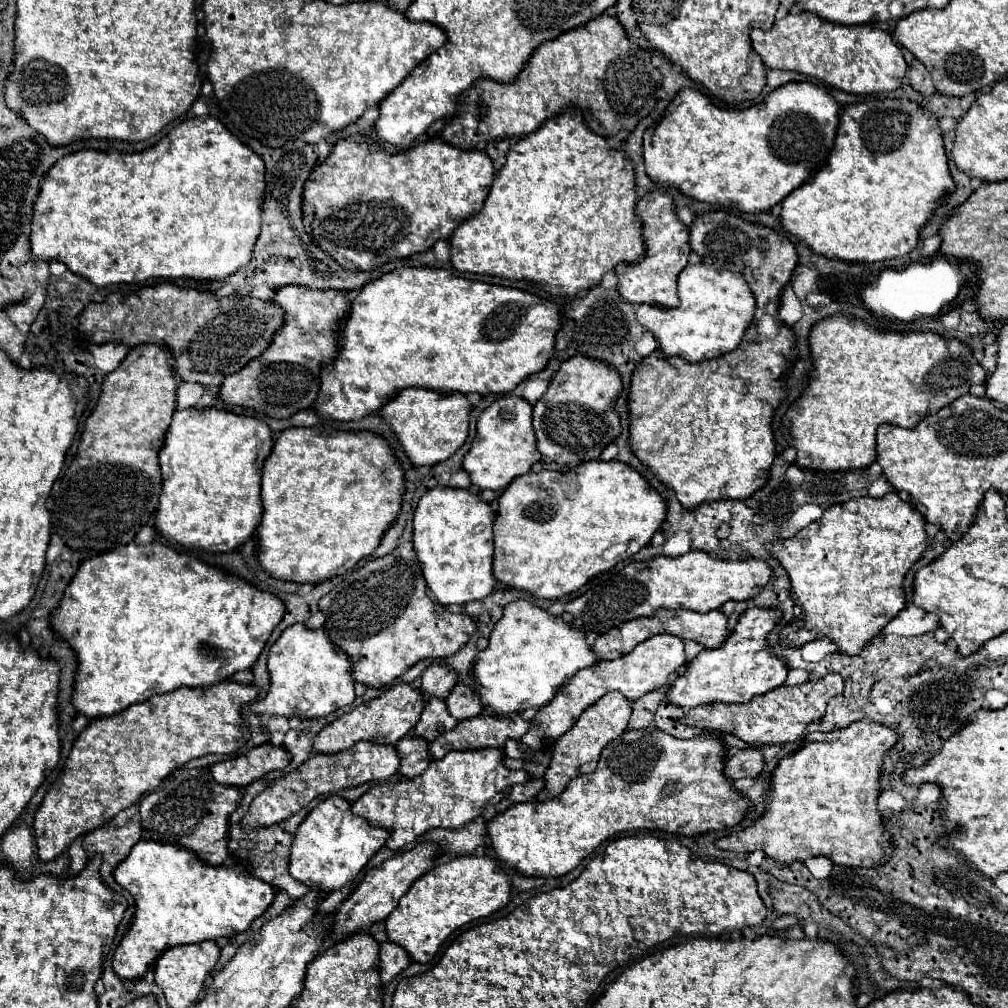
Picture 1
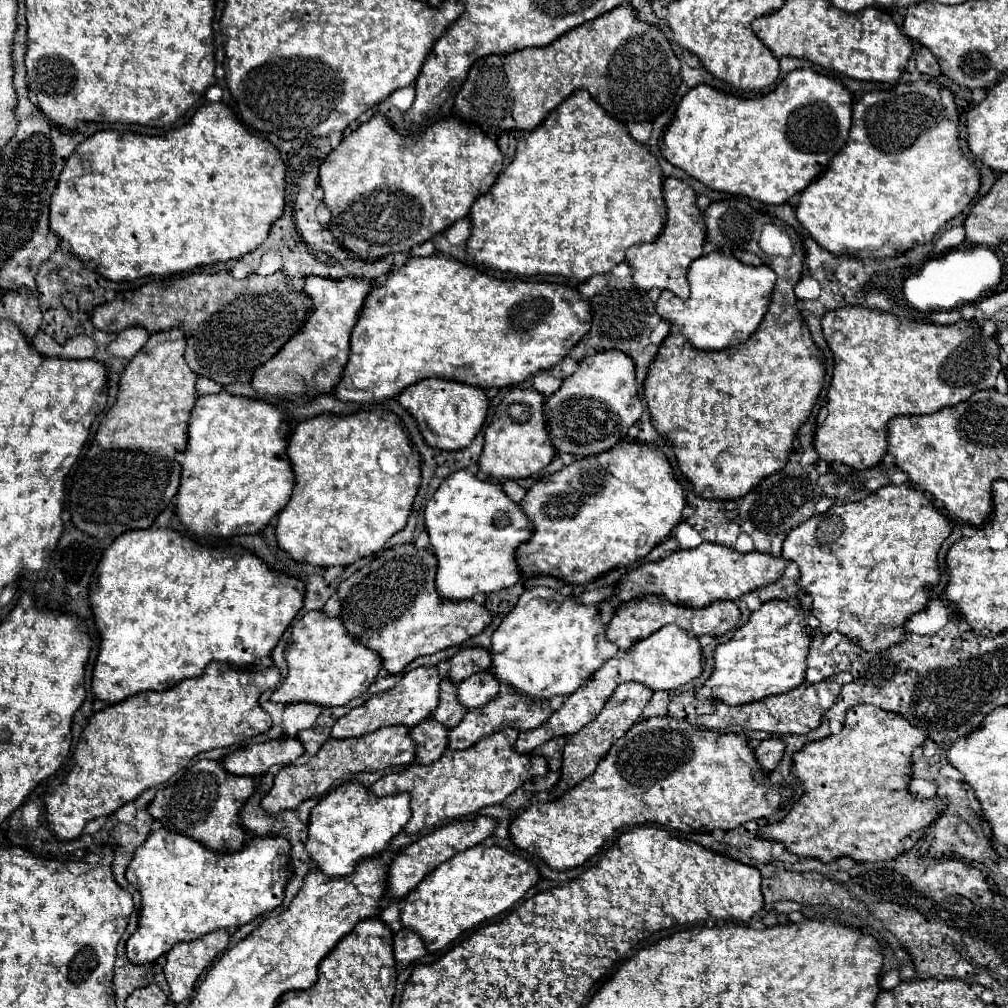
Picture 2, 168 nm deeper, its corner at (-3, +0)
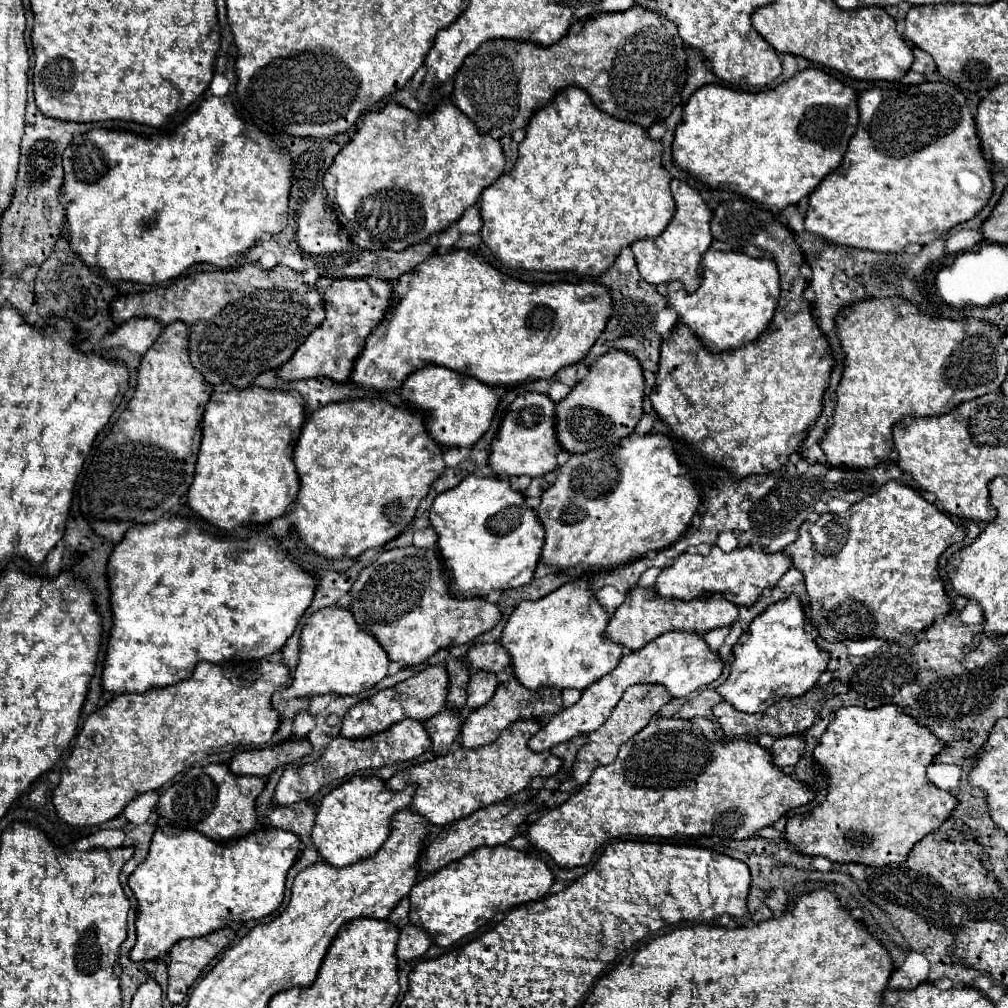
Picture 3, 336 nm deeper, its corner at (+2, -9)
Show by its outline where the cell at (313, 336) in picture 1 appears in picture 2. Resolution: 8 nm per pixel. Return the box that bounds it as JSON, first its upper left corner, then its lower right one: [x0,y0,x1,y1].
[251,276,373,404]

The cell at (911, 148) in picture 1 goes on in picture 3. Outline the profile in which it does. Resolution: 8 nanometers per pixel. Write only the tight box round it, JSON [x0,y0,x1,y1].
[804,83,992,253]

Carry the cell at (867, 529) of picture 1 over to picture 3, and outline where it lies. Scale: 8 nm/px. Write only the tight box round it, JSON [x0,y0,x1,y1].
[784,481,964,647]

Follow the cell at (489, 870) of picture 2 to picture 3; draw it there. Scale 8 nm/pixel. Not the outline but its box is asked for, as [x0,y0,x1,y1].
[410,847,554,947]

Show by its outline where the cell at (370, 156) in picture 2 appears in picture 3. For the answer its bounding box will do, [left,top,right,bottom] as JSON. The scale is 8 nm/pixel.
[324,101,504,253]

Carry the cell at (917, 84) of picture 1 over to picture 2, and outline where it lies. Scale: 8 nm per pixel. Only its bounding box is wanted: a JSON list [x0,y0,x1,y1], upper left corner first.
[917,46,941,76]

